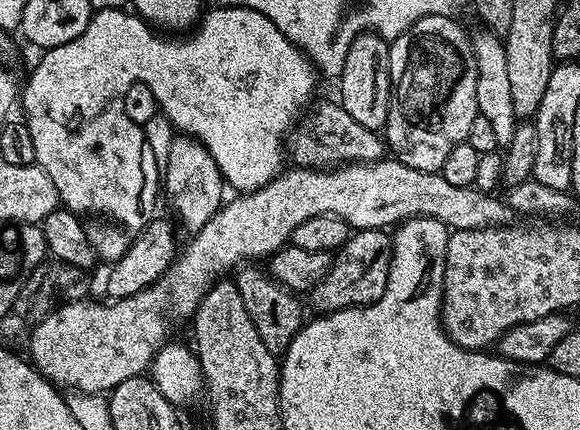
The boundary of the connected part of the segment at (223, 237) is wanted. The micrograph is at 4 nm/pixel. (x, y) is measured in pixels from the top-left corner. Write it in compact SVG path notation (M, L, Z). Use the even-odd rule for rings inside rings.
M395 159L366 161L350 166L337 165L331 169L288 167L260 189L233 198L233 201L232 198L225 200L203 231L195 234L188 249L181 250L179 259L150 288L138 291L138 295L133 297L121 297L108 303L112 305L99 305L92 300L87 303L64 303L58 311L53 311L46 315L46 319L31 326L32 338L28 341L28 349L32 352L30 360L39 373L61 390L101 395L107 394L126 379L147 374L157 351L169 340L168 321L187 322L195 317L196 307L216 284L217 278L241 268L245 261L256 263L261 260L259 257L271 258L273 253L291 242L294 230L306 219L314 219L314 215L332 213L335 217L341 217L349 227L396 227L412 217L433 217L452 231L458 228L485 229L495 225L511 225L514 221L507 200L492 201L496 200L493 194L470 191L469 187L450 187L444 177L430 175L426 171L414 171L406 167L406 163Z

